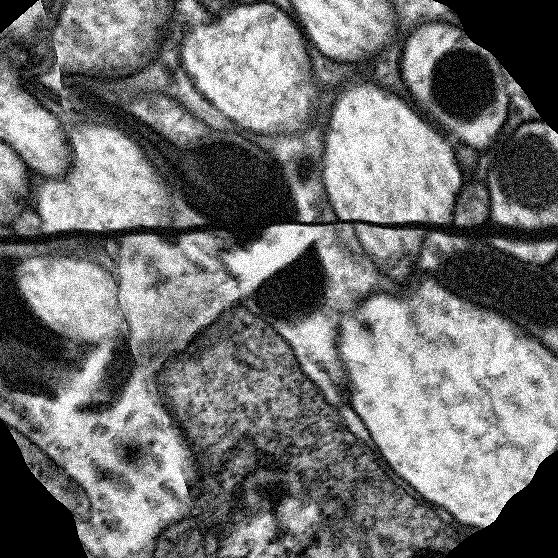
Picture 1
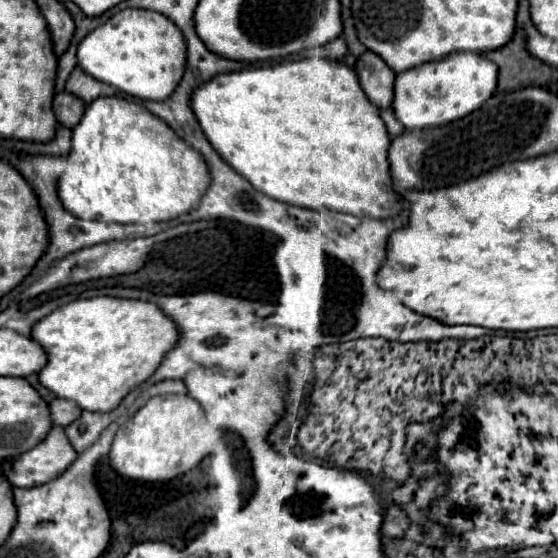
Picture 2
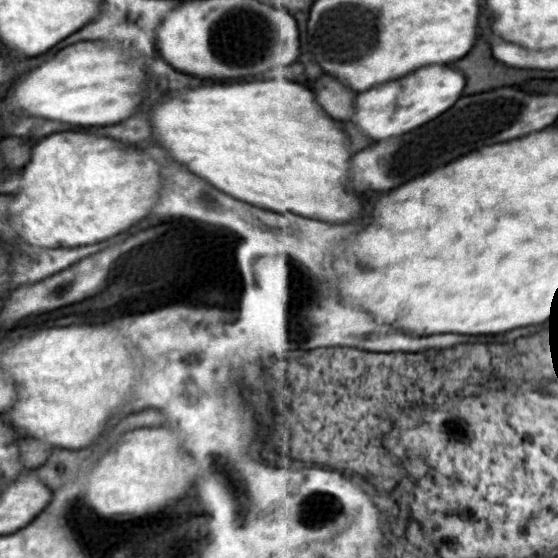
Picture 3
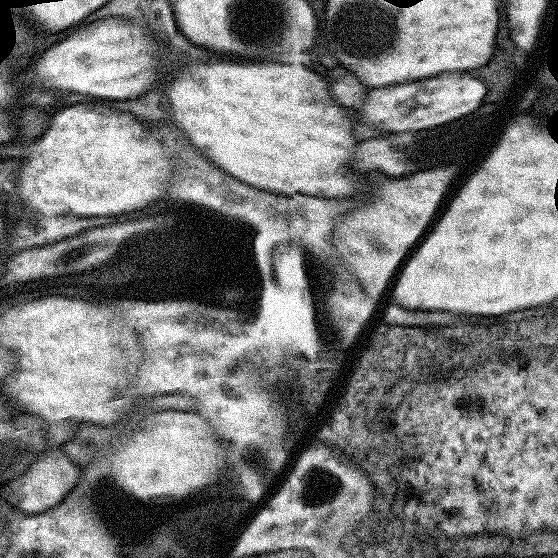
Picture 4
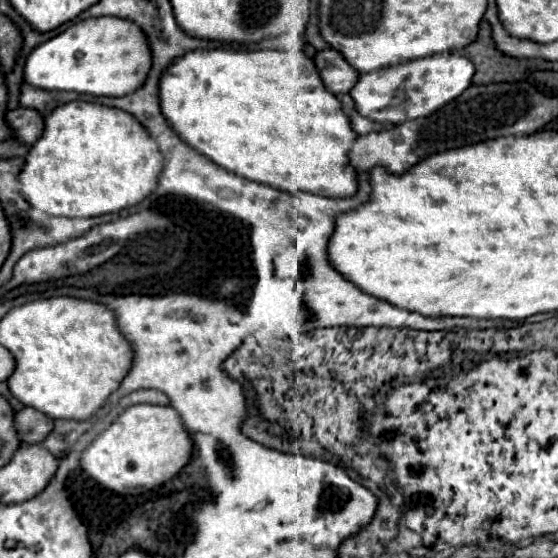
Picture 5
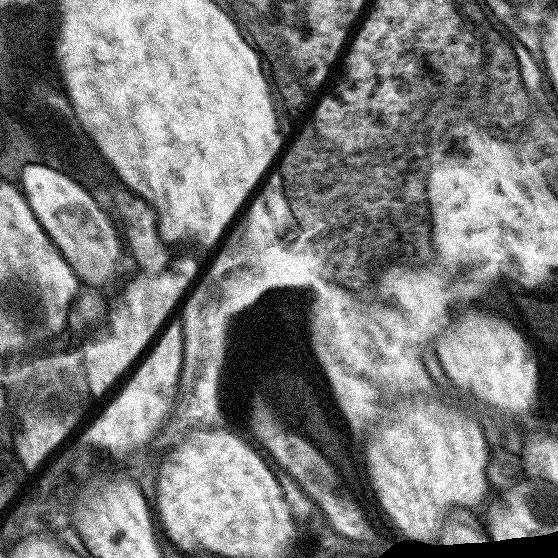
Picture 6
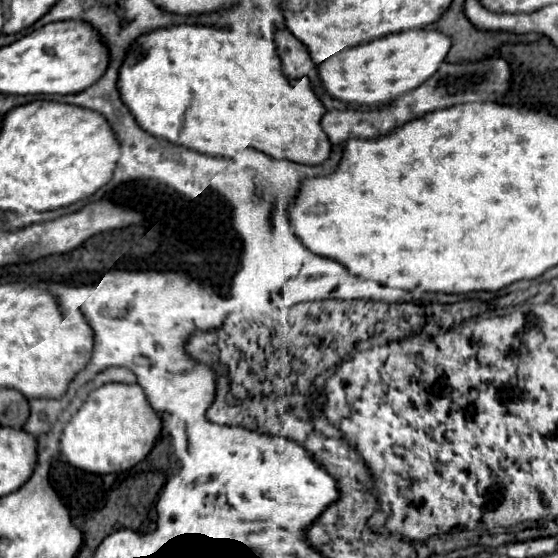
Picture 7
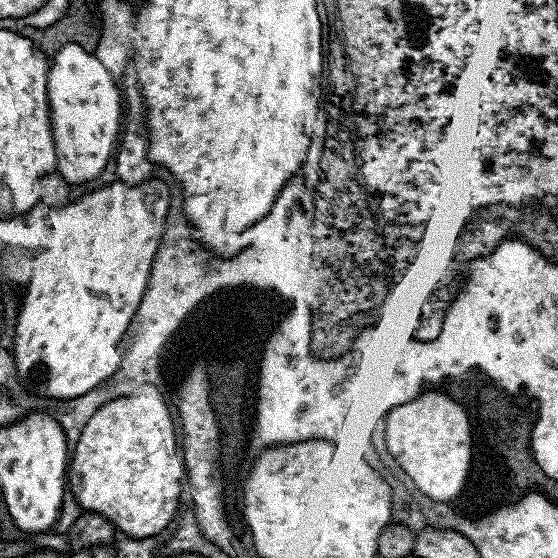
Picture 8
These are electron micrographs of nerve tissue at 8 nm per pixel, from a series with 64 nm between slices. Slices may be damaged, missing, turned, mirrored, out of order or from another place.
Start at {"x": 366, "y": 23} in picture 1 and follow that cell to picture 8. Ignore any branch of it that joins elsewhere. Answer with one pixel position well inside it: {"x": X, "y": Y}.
{"x": 30, "y": 461}

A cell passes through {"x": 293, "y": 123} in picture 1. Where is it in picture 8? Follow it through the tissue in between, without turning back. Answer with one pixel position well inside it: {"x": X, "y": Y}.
{"x": 128, "y": 466}

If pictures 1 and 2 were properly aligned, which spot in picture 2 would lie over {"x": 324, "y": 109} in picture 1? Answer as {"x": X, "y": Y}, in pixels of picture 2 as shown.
{"x": 208, "y": 146}

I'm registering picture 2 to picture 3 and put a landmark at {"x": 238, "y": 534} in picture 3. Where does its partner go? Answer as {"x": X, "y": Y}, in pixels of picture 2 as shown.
{"x": 236, "y": 514}

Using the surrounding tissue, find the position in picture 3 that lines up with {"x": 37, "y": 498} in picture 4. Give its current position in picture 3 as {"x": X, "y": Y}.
{"x": 7, "y": 519}

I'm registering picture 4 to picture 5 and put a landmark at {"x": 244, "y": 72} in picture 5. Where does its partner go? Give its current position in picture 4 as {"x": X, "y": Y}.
{"x": 244, "y": 81}

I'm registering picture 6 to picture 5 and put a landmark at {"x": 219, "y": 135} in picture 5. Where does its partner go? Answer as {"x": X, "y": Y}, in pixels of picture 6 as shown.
{"x": 149, "y": 378}

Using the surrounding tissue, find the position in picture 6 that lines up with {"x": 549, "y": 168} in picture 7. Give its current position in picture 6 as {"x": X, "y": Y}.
{"x": 116, "y": 31}

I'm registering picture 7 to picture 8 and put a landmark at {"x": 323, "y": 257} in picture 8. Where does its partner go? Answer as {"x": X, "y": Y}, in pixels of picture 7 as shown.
{"x": 274, "y": 323}

